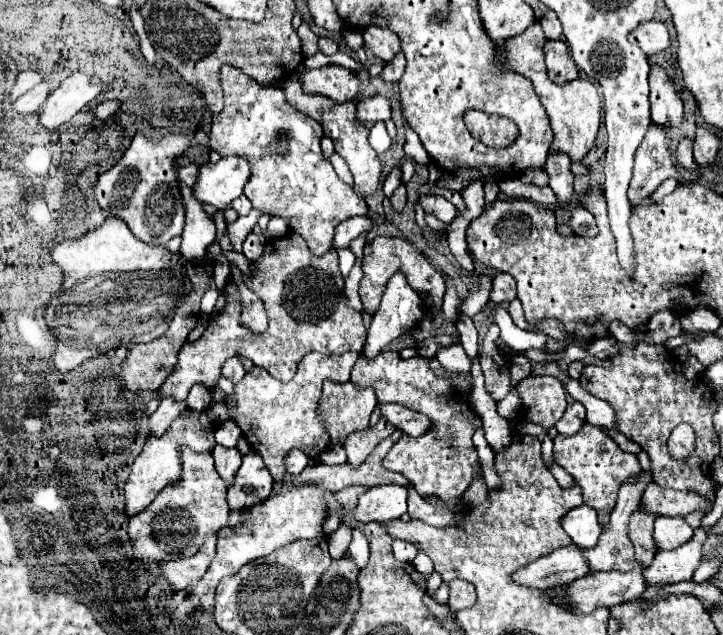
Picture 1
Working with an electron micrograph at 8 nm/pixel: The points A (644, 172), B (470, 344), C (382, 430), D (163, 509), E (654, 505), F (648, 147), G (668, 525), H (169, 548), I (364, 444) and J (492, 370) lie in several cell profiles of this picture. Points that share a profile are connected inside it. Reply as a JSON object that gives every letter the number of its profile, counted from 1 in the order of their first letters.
{"A":1,"B":2,"C":3,"D":4,"E":5,"F":1,"G":6,"H":4,"I":3,"J":7}

